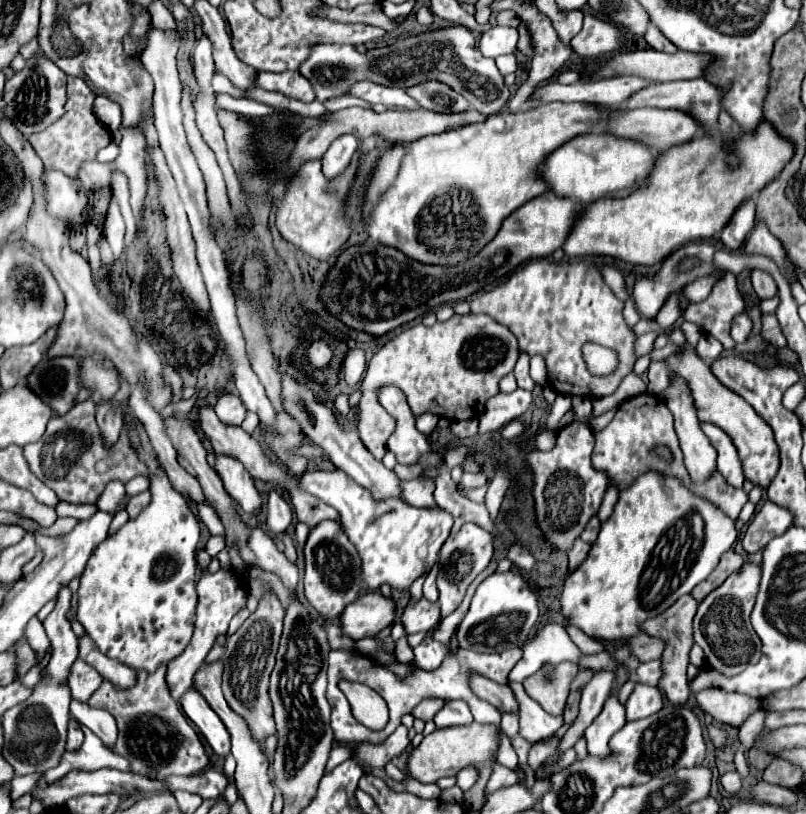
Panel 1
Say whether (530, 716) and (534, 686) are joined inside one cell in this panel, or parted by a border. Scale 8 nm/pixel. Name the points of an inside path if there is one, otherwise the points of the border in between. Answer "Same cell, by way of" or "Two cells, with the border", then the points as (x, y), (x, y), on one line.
Two cells, with the border (522, 683), (525, 693), (539, 703), (547, 713), (554, 716), (563, 716)

